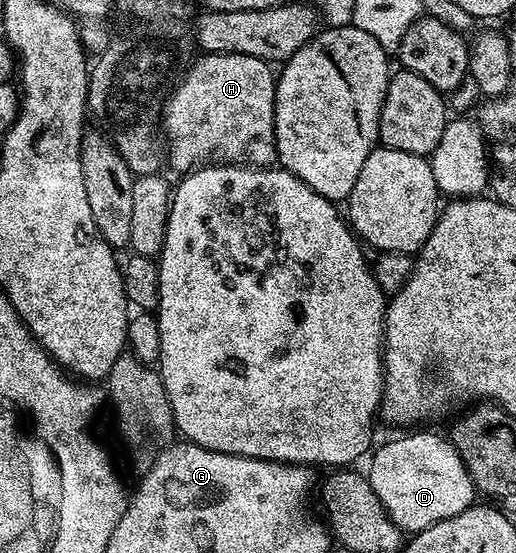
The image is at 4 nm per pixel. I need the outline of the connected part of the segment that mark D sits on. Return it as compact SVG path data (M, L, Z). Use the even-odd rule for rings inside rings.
M416 429L413 435L404 435L401 439L392 439L371 452L372 464L366 468L366 474L372 491L382 501L386 513L400 527L401 532L415 533L425 531L430 525L438 521L446 521L458 513L462 513L467 507L473 506L478 492L472 486L472 478L462 461L462 457L456 452L456 446L447 438L435 435L428 429Z

